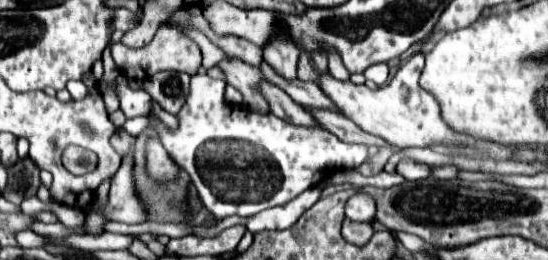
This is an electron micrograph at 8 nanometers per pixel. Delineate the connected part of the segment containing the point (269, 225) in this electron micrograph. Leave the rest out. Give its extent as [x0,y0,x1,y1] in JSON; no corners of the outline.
[198,187,320,237]

